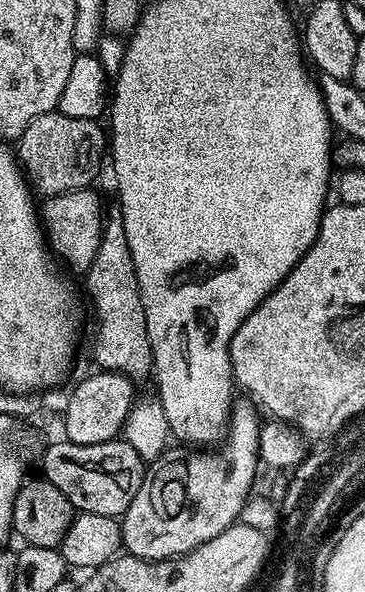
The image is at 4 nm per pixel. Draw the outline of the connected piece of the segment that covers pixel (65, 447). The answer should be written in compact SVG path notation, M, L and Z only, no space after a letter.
M59 439L43 450L43 461L43 480L54 483L54 487L70 499L73 510L117 519L123 518L130 503L134 503L134 495L138 495L138 487L142 487L146 472L144 458L123 439L83 445Z

